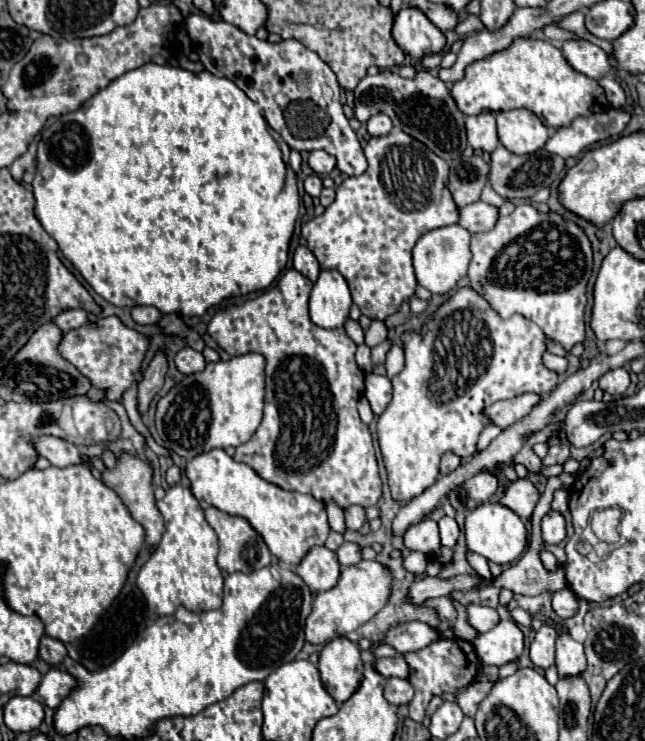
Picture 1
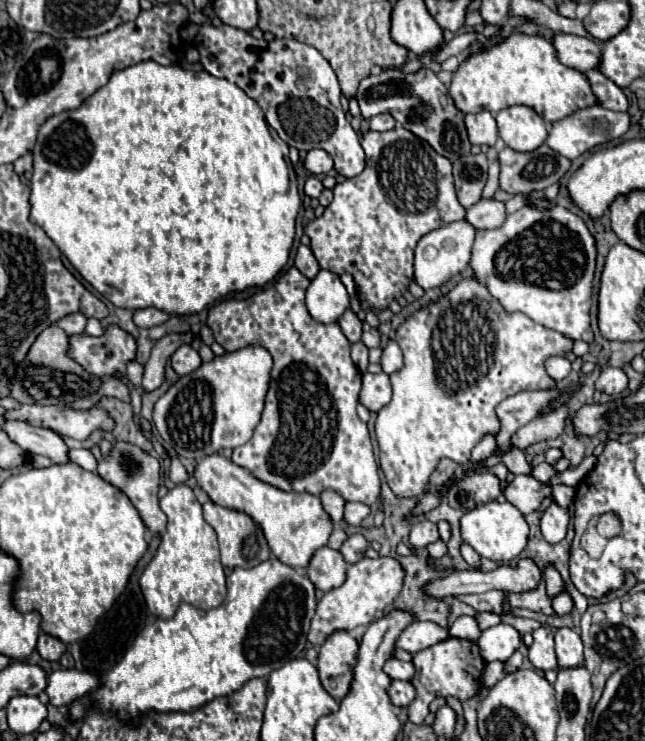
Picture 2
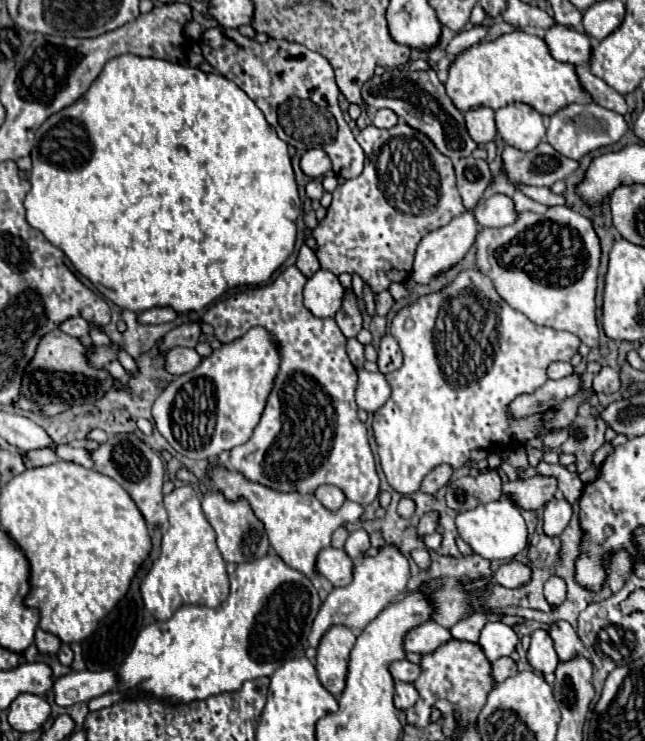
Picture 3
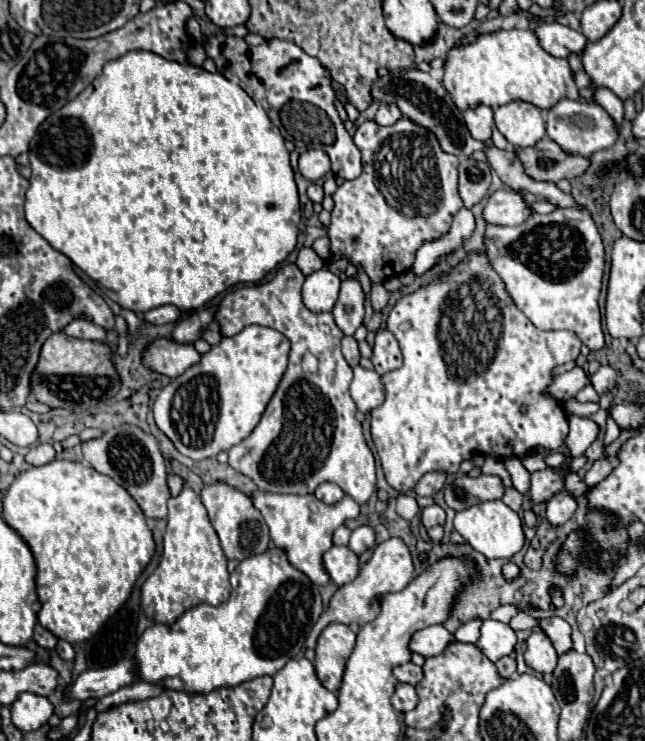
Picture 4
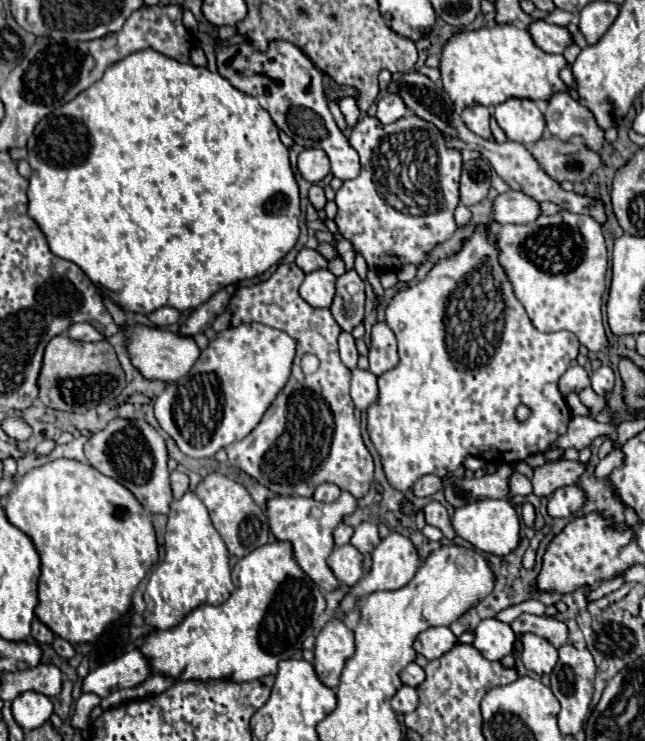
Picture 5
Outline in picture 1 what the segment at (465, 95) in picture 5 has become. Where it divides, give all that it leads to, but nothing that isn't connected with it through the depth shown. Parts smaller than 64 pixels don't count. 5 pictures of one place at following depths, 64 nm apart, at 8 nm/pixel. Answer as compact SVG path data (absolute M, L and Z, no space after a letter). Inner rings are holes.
M534 38L514 40L506 50L468 64L464 78L452 84L452 98L464 114L526 108L548 128L568 126L574 118L592 114L600 102L602 110L608 108L608 100L596 80L576 72L556 46Z

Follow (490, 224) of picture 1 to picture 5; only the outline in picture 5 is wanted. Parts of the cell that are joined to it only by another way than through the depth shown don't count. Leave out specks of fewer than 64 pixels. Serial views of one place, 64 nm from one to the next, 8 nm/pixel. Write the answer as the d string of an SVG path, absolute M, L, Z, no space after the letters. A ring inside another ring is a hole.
M508 190L494 200L492 218L500 224L526 224L536 220L542 214L540 204L524 192Z

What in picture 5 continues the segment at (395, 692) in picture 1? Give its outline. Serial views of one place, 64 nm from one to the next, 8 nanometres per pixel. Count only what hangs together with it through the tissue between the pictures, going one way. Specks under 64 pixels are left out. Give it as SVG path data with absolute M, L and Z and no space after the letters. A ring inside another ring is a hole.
M402 686L394 698L392 698L392 710L396 714L408 714L408 712L414 712L418 706L418 694L414 688L410 686Z

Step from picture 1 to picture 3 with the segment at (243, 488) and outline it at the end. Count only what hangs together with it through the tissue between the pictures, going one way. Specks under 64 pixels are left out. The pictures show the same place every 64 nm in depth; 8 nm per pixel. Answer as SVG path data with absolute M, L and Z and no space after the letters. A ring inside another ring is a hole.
M214 466L210 468L212 474L212 482L216 486L216 490L220 490L228 500L236 500L240 496L244 496L254 514L264 522L266 526L266 534L270 538L272 548L276 550L276 554L292 568L296 568L298 572L306 574L306 576L316 576L316 556L322 548L330 546L330 538L332 532L340 526L344 526L346 522L356 522L362 518L364 508L352 500L346 500L340 506L340 512L328 512L328 508L324 508L320 504L320 500L316 500L314 494L298 494L298 492L274 492L262 484L250 482L246 480L240 472L234 470L226 470L222 466Z

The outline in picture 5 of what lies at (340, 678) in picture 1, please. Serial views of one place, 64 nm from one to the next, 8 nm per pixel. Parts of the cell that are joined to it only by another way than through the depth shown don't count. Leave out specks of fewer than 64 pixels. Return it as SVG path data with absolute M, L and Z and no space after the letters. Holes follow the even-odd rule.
M332 618L316 636L314 646L314 670L318 678L328 686L336 688L346 660L354 654L354 632L344 626L342 620Z

